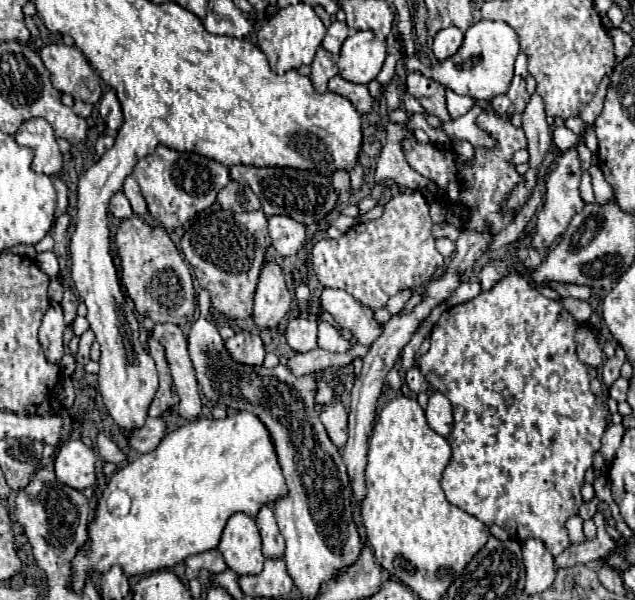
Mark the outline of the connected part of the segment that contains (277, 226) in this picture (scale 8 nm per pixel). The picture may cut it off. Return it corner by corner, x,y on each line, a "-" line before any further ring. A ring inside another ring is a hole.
288,215
268,217
268,233
272,239
272,247
278,251
278,255
284,257
296,255
306,243
304,225

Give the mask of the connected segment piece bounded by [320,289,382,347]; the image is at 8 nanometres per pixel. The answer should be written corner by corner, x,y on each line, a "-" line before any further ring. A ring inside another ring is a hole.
322,289
320,307
334,317
338,329
350,331
360,345
370,347
382,335
382,325
374,319
374,311
342,289

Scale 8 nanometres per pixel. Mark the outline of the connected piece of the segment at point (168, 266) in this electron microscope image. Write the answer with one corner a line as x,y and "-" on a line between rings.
132,215
132,217
124,219
116,231
116,249
118,249
120,263
122,263
122,283
126,287
128,297
134,301
136,311
142,317
150,317
154,323
176,323
176,325
184,325
184,323
192,321
192,315
194,315
192,273
190,273
188,265
182,261
180,251
172,243
172,239
168,237
164,227
160,227
160,225
152,227
142,217

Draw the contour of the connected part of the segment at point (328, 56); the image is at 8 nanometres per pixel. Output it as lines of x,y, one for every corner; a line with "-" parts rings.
318,47
316,57
312,61
312,85
318,93
326,93
328,91
328,79
338,75
338,67
336,67
336,59
330,51
326,51
324,47

